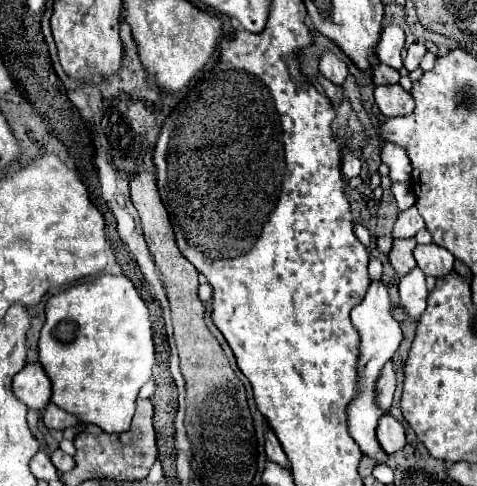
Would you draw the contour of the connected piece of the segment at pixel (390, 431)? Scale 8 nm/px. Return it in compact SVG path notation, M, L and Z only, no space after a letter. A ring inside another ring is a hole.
M384 414L378 422L378 430L376 430L376 436L378 436L378 442L380 446L392 454L392 452L398 452L400 448L404 448L406 444L406 436L404 436L404 426L392 418L390 414Z

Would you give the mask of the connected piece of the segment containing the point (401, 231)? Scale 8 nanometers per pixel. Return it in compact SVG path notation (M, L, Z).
M412 206L408 208L406 212L400 212L396 224L394 224L394 230L392 230L392 238L412 238L416 236L422 228L426 228L422 216L418 214L418 210Z

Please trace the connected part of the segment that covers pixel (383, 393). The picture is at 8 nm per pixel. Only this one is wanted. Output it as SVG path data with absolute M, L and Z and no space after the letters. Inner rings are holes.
M392 360L382 368L382 374L378 378L378 398L376 402L380 404L382 410L388 410L392 404L392 396L396 390L396 372L394 372L394 364Z

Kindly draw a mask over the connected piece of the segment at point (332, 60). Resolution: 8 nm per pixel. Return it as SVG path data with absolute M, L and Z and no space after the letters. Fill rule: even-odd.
M326 50L322 56L320 56L320 72L328 78L328 80L332 80L334 84L342 84L344 82L344 78L346 78L346 74L348 74L348 68L346 68L346 62L340 58L340 56L336 56L336 54L332 54L330 50Z

